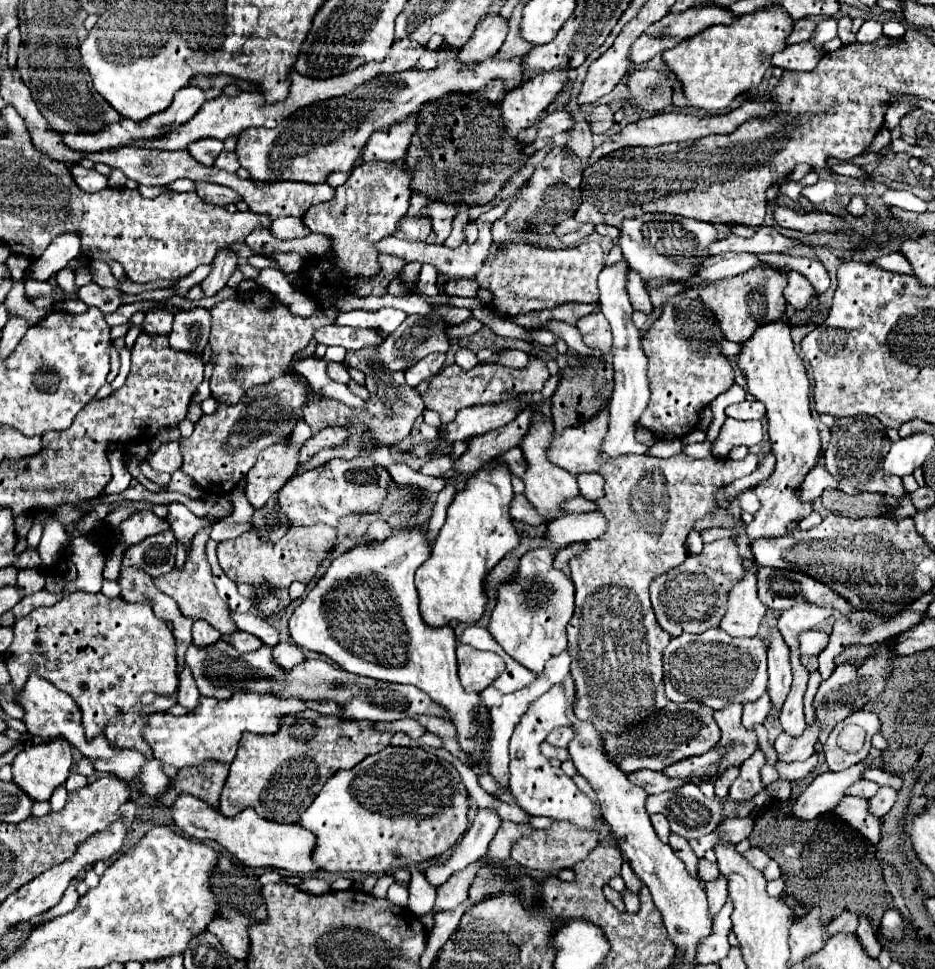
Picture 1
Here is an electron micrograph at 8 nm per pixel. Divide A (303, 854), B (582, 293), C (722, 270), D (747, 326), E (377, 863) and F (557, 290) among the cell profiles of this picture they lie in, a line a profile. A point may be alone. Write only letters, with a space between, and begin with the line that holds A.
A
B F
C
D
E

